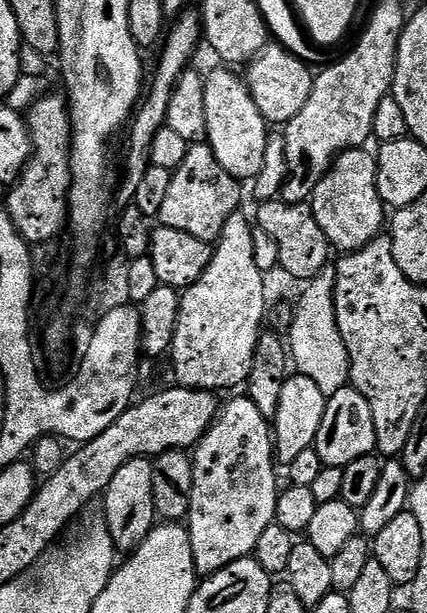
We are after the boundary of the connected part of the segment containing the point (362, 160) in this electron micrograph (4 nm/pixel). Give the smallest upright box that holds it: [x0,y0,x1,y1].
[312,148,386,254]

